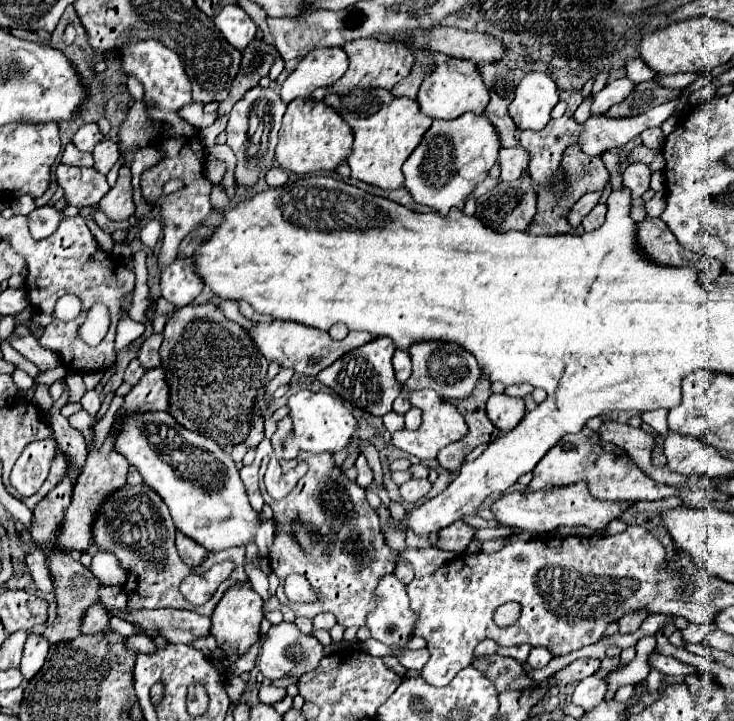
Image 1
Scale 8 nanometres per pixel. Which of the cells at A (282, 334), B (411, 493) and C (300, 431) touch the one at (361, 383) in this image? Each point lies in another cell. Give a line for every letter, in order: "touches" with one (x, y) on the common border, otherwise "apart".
A: touches (346, 353)
B: apart
C: touches (343, 400)

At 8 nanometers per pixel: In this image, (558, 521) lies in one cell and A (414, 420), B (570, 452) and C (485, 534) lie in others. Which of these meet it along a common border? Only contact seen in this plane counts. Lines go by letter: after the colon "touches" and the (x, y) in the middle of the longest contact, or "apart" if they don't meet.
A: apart
B: touches (588, 488)
C: touches (509, 527)

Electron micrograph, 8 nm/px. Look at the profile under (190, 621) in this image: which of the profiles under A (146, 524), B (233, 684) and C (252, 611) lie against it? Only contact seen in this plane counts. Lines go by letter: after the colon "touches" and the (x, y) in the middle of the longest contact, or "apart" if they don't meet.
A: touches (172, 608)
B: apart
C: touches (210, 625)

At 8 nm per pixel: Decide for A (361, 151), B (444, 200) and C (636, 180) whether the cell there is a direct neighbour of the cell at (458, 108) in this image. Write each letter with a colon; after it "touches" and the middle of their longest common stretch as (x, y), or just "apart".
A: touches (422, 111)
B: touches (459, 116)
C: apart

